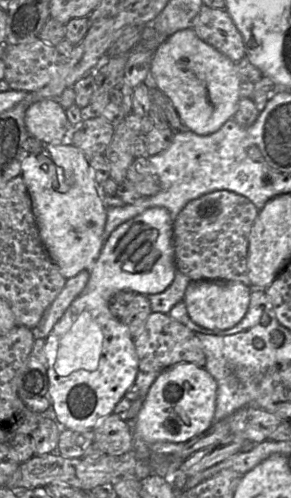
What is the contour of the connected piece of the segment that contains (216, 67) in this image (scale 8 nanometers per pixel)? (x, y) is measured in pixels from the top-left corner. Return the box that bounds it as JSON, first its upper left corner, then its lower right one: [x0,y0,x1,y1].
[151,27,241,135]

